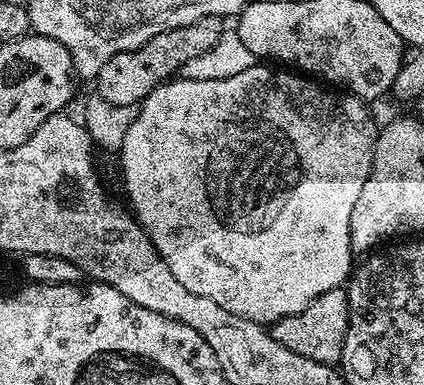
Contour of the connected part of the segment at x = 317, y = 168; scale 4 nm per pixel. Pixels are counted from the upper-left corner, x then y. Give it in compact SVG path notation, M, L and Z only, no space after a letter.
M257 64L222 80L190 80L183 76L173 77L154 88L135 111L126 140L118 158L124 165L124 190L128 193L127 205L141 228L148 234L154 248L166 260L166 268L174 272L178 284L194 296L206 296L214 304L222 304L226 312L242 316L251 322L268 324L287 314L302 312L318 296L331 290L339 290L347 283L353 269L354 251L350 244L350 212L362 193L362 184L370 176L372 157L376 147L378 125L372 119L365 103L355 94L329 88L311 77L288 68L271 70L271 65Z

